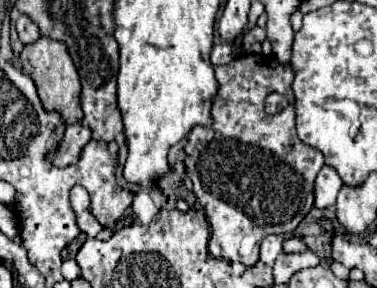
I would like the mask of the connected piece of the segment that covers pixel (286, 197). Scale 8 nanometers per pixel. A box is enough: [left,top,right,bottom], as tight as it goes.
[185,55,325,267]

